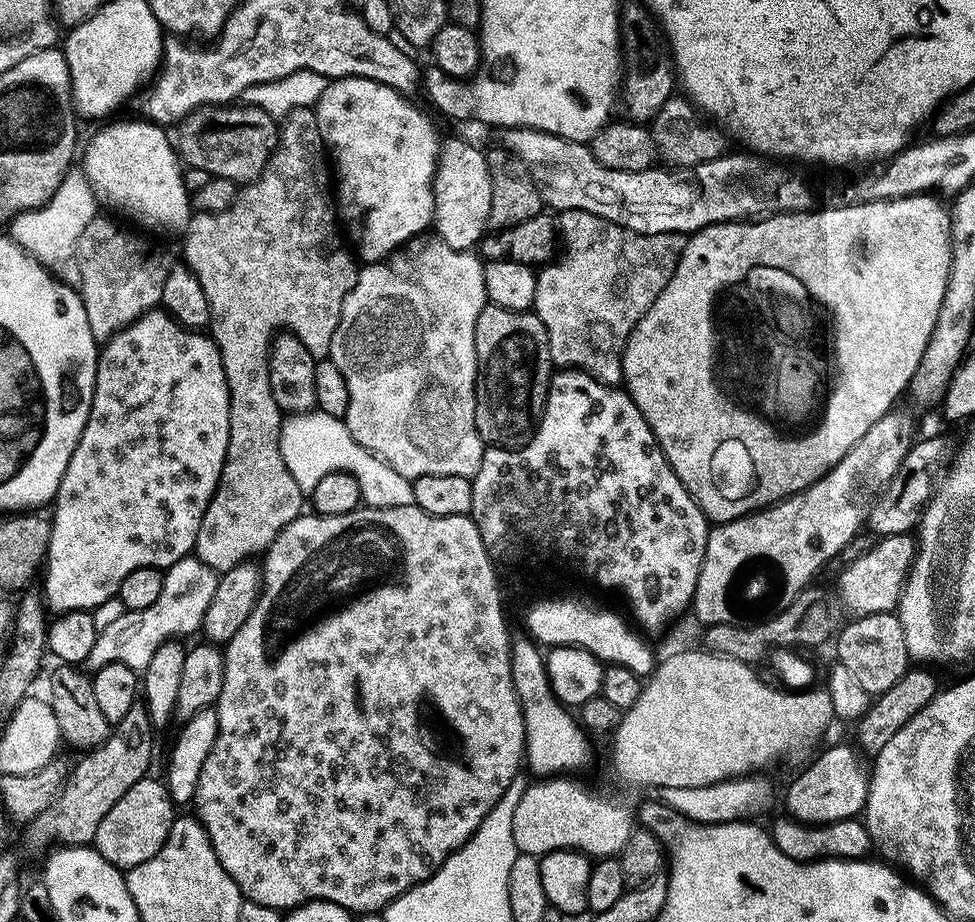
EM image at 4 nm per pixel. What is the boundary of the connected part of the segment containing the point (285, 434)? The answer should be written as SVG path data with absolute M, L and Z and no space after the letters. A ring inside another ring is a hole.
M315 410L304 415L289 415L283 421L280 448L290 474L294 474L294 481L298 482L298 486L305 494L313 492L318 486L318 482L322 482L322 478L326 478L330 474L349 472L358 482L363 503L369 508L411 508L416 503L413 481L402 478L402 474L398 474L398 470L394 470L387 462L370 454L370 450L366 450L356 441L354 434L350 434L347 423L338 418L330 418L330 414Z

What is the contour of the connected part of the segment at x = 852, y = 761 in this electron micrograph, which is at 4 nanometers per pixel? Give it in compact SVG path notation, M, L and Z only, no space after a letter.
M848 744L828 748L788 788L787 815L801 824L833 824L857 819L868 806L869 765L864 765L861 753Z

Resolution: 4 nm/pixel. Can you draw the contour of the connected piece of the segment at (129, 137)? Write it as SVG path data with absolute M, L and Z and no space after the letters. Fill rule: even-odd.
M151 122L144 124L118 124L100 132L92 140L88 153L83 153L83 171L92 183L93 193L101 201L104 200L112 208L125 212L128 216L137 216L140 220L148 220L152 228L161 228L164 232L183 233L191 224L194 215L194 200L185 184L185 169L182 167L181 157L177 149L168 141L168 136L163 127Z

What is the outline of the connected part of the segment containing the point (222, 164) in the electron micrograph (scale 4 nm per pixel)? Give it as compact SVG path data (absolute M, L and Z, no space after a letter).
M221 106L199 112L187 121L188 133L178 140L182 160L189 169L206 171L217 180L229 180L237 186L255 185L268 170L272 156L280 147L281 125L265 108Z

